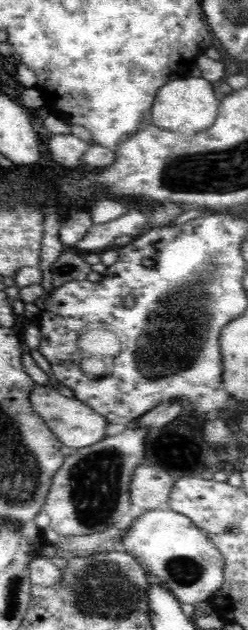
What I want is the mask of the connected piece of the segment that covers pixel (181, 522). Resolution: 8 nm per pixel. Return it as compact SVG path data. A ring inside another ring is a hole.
M160 507L144 511L134 520L133 525L119 542L123 544L125 552L139 560L148 576L157 578L157 582L167 586L173 596L177 597L181 603L195 604L201 601L209 601L225 583L225 576L223 576L225 560L223 560L217 546L213 544L213 540L207 536L207 532L201 527L194 525L191 518L182 513L177 513L175 510Z

